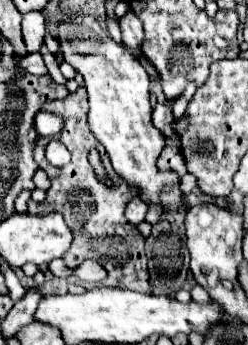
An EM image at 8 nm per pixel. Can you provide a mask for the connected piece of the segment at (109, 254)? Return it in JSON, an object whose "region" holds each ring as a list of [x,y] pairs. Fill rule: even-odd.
{"region":[[[78,89],[78,93],[70,93],[62,101],[60,99],[50,101],[42,109],[56,113],[64,119],[64,129],[58,135],[54,135],[54,139],[58,139],[60,143],[64,143],[68,147],[68,151],[72,153],[72,161],[64,167],[48,165],[48,161],[44,157],[46,145],[36,145],[34,161],[40,165],[40,169],[44,169],[50,175],[52,187],[48,189],[44,203],[34,203],[34,201],[28,203],[28,213],[30,215],[46,215],[46,213],[56,211],[64,217],[64,221],[70,227],[72,237],[74,237],[70,249],[64,255],[64,261],[70,269],[78,267],[84,259],[94,259],[108,271],[106,285],[134,289],[140,293],[152,293],[148,261],[146,261],[146,253],[144,253],[144,237],[140,235],[138,227],[130,225],[124,217],[124,209],[126,209],[128,201],[132,197],[136,197],[140,191],[134,187],[128,189],[128,183],[124,179],[118,179],[118,173],[112,169],[102,143],[88,129],[88,97],[84,95],[84,89]],[[92,147],[96,147],[100,151],[102,163],[104,163],[110,179],[114,181],[114,187],[110,187],[110,189],[102,183],[96,183],[92,165],[88,163],[88,151]]]}

